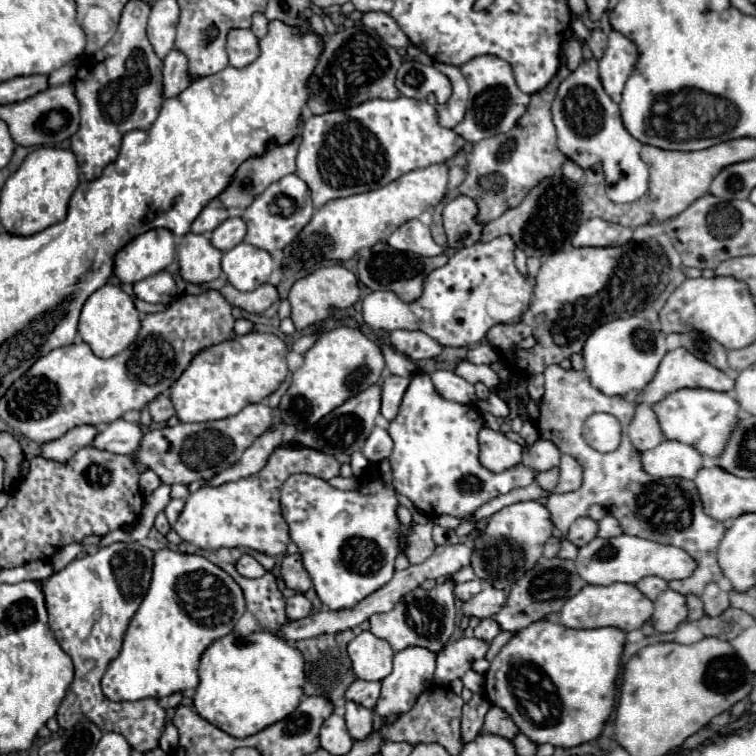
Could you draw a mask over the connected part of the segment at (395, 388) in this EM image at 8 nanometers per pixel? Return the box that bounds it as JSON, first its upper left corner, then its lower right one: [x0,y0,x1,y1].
[381,375,409,421]

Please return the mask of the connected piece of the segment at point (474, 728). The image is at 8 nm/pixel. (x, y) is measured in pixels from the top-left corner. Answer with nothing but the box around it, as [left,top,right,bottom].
[461,695,491,743]

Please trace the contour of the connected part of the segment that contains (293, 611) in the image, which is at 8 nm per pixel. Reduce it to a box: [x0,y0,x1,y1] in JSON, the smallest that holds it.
[287,593,313,621]

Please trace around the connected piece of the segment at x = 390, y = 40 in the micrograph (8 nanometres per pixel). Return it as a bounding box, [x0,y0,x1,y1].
[361,13,411,49]

